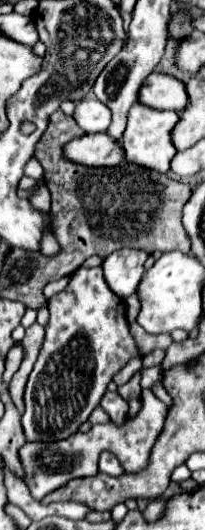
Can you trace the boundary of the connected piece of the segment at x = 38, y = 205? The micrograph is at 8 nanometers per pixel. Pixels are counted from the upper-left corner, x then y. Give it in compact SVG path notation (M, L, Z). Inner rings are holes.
M43 185L43 187L39 187L33 195L31 195L31 205L37 209L37 211L41 211L41 213L49 213L49 207L51 207L51 197L49 197L49 191L47 191L47 187Z

